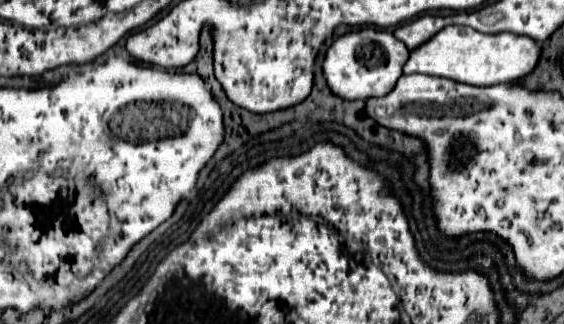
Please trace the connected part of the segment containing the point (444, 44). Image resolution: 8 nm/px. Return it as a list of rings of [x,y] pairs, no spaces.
[[[447,26],[439,30],[431,40],[411,50],[403,74],[429,74],[449,78],[471,86],[495,86],[517,78],[523,78],[535,68],[539,60],[539,44],[527,36],[517,34],[483,34],[469,26]]]

